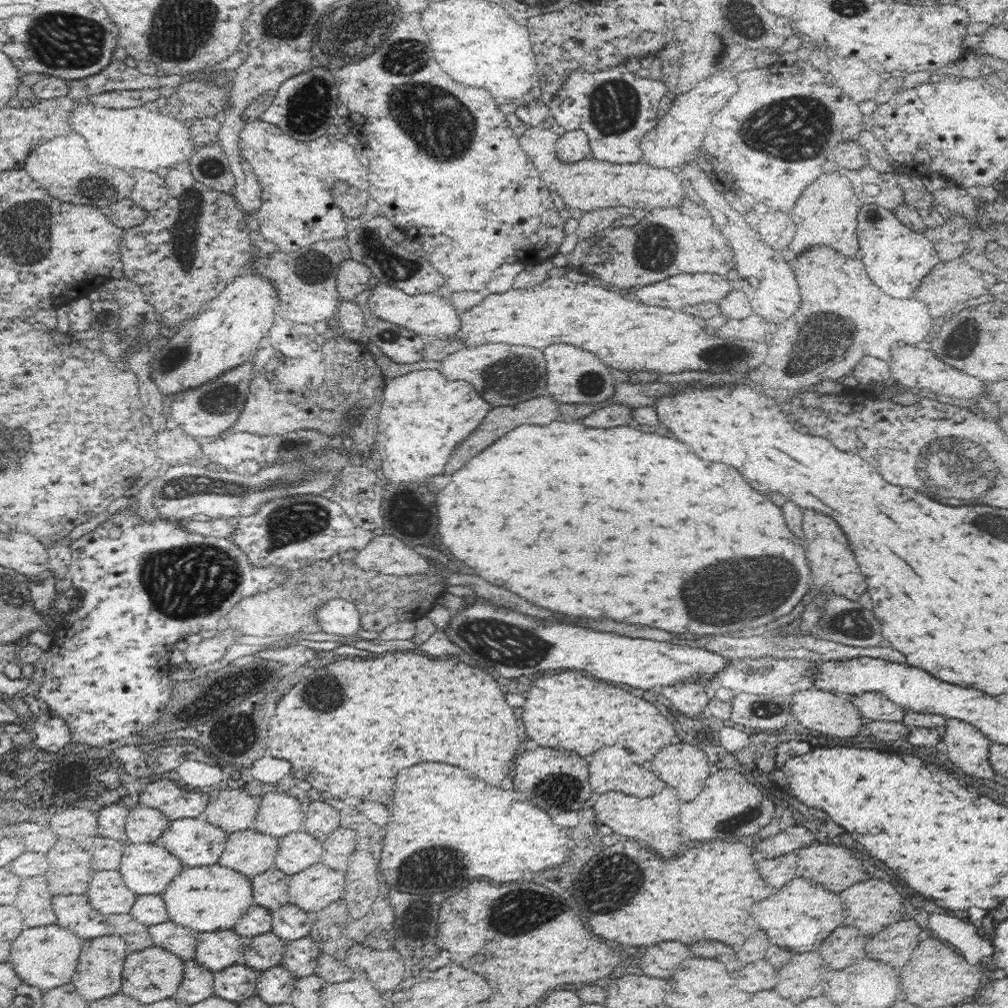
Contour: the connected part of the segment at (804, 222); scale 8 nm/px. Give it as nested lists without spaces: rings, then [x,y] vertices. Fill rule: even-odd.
[[[832,172],[822,174],[814,184],[810,184],[800,200],[796,202],[796,226],[798,236],[790,244],[794,252],[800,252],[808,246],[830,246],[844,256],[854,256],[858,252],[856,240],[856,214],[860,210],[856,192],[848,178]]]

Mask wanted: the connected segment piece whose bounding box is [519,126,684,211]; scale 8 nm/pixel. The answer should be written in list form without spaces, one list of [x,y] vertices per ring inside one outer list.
[[[543,126],[525,127],[519,131],[520,146],[538,169],[546,189],[564,201],[576,204],[576,200],[582,200],[578,202],[580,207],[590,211],[618,206],[628,206],[629,209],[670,208],[676,206],[684,196],[682,182],[678,182],[678,178],[672,176],[670,170],[664,168],[658,170],[659,167],[651,166],[646,162],[614,164],[596,159],[584,159],[574,164],[562,163],[558,161],[556,139],[555,133]]]

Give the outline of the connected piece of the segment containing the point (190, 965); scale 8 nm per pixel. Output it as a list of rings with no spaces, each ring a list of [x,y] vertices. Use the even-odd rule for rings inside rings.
[[[186,962],[186,970],[184,970],[184,980],[178,988],[178,994],[174,994],[174,998],[184,1000],[186,1004],[196,1004],[200,1000],[206,1000],[212,994],[214,982],[212,982],[212,972],[208,972],[204,966],[196,964],[196,962]]]

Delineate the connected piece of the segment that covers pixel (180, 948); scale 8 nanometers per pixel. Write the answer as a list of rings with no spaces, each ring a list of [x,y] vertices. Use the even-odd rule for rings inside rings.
[[[162,922],[156,926],[150,926],[150,936],[156,946],[170,950],[178,958],[182,958],[182,960],[194,958],[196,940],[198,940],[198,934],[194,930],[188,930],[174,922]]]

